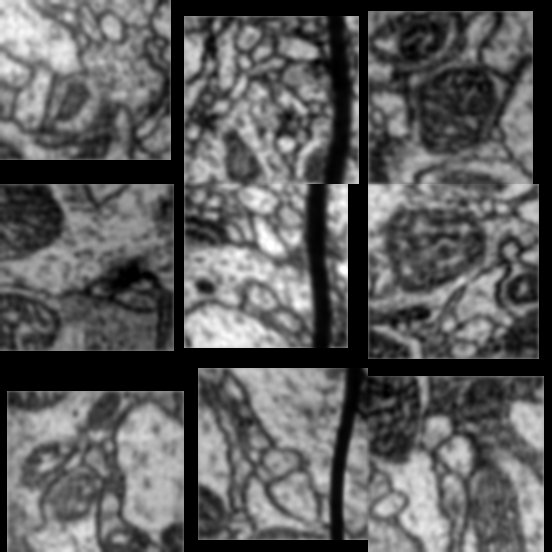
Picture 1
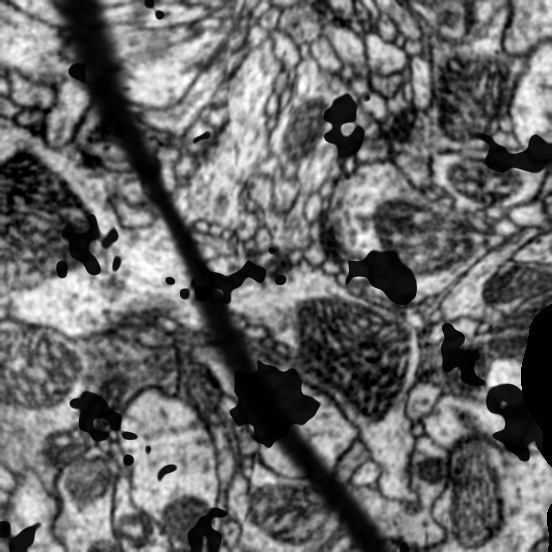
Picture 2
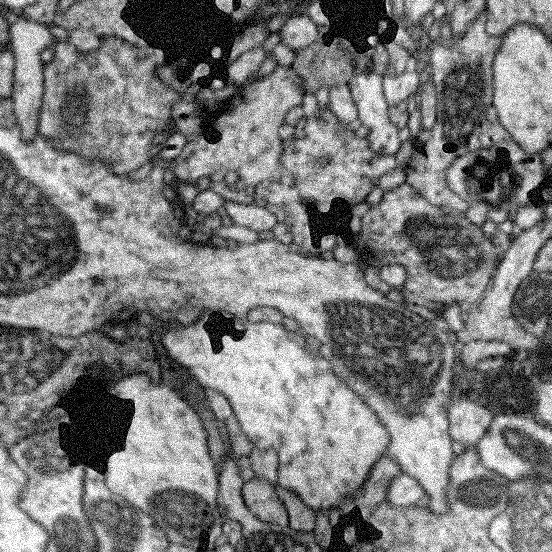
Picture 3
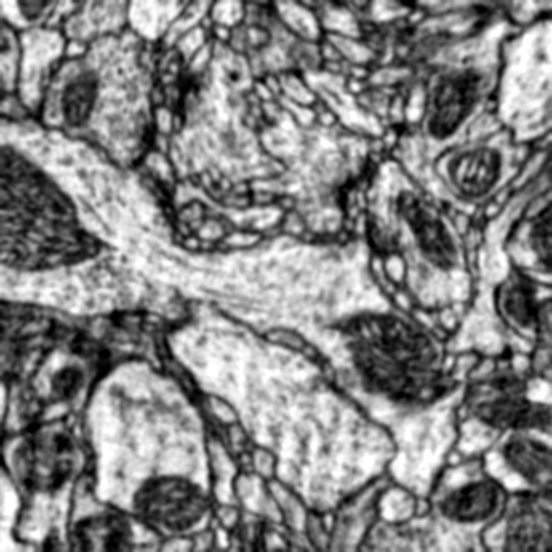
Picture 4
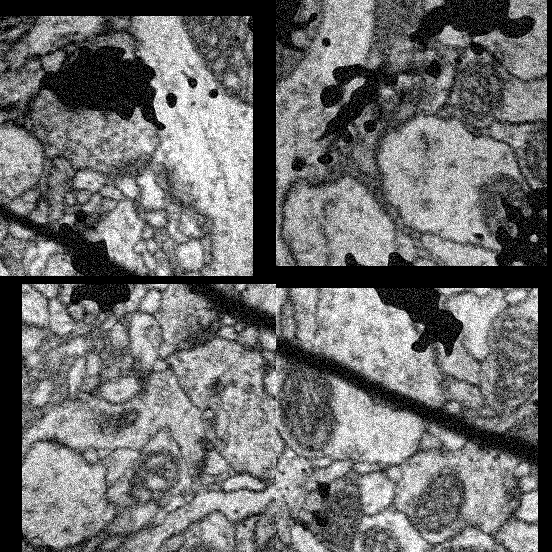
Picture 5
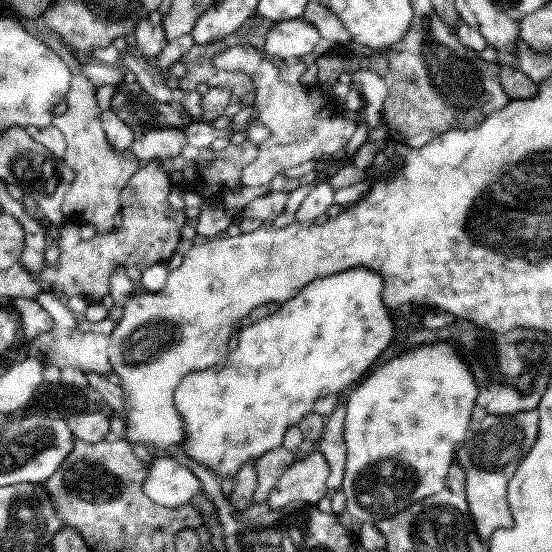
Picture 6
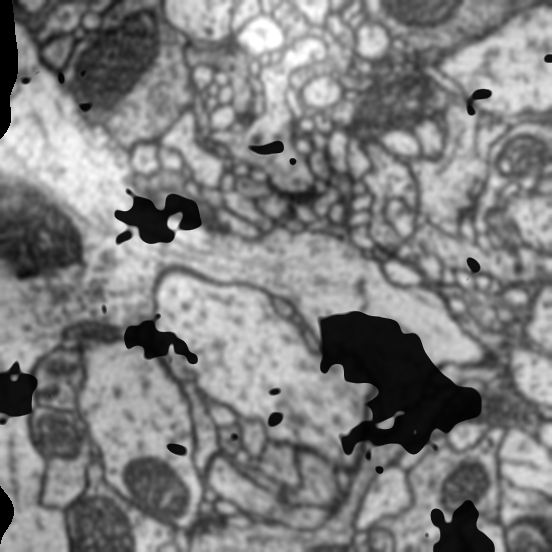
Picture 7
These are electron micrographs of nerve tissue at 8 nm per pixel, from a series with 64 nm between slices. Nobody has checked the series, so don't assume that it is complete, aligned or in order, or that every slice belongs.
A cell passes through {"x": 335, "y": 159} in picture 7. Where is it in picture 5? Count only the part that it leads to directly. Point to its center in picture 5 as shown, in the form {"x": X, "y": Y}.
{"x": 150, "y": 304}

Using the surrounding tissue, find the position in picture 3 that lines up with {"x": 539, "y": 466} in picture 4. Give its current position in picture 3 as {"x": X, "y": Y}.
{"x": 541, "y": 457}

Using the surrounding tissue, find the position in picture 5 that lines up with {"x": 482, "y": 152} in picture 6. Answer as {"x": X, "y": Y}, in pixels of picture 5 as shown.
{"x": 174, "y": 67}

